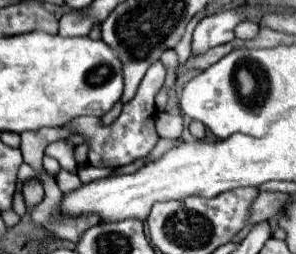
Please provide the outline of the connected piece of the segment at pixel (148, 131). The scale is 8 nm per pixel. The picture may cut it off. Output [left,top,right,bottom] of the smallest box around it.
[63,61,165,169]

